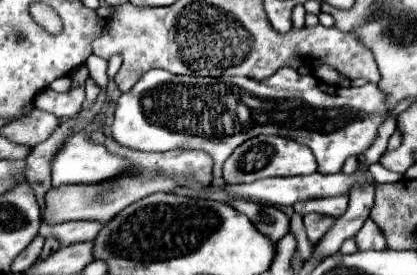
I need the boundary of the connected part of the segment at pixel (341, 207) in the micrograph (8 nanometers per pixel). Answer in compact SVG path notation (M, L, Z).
M328 197L328 199L310 199L310 201L300 201L294 205L294 211L300 213L302 217L306 213L322 213L330 217L340 217L346 213L348 207L348 197Z

